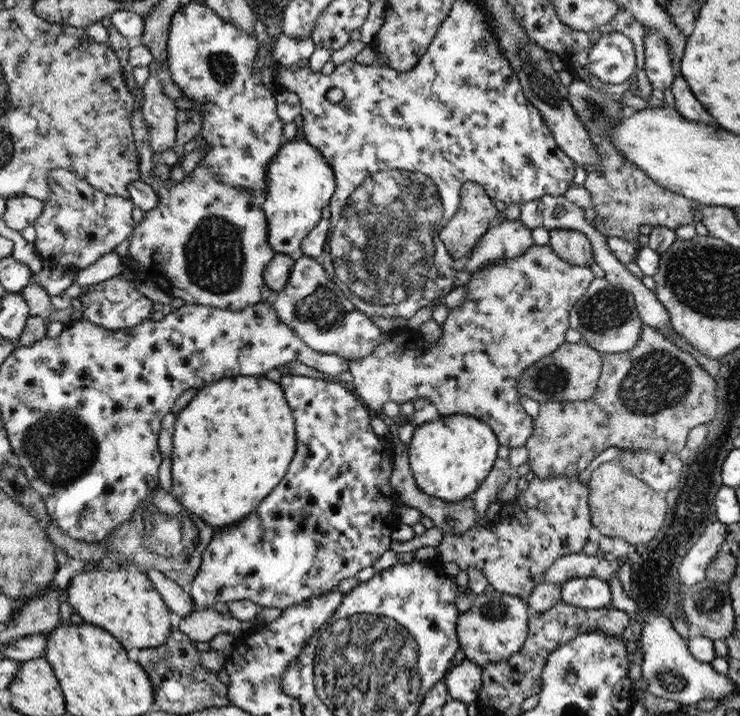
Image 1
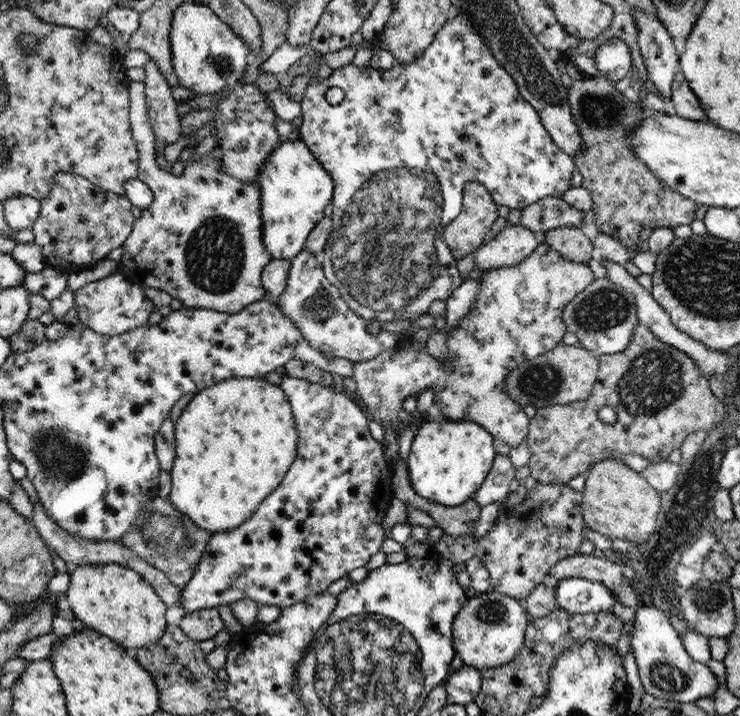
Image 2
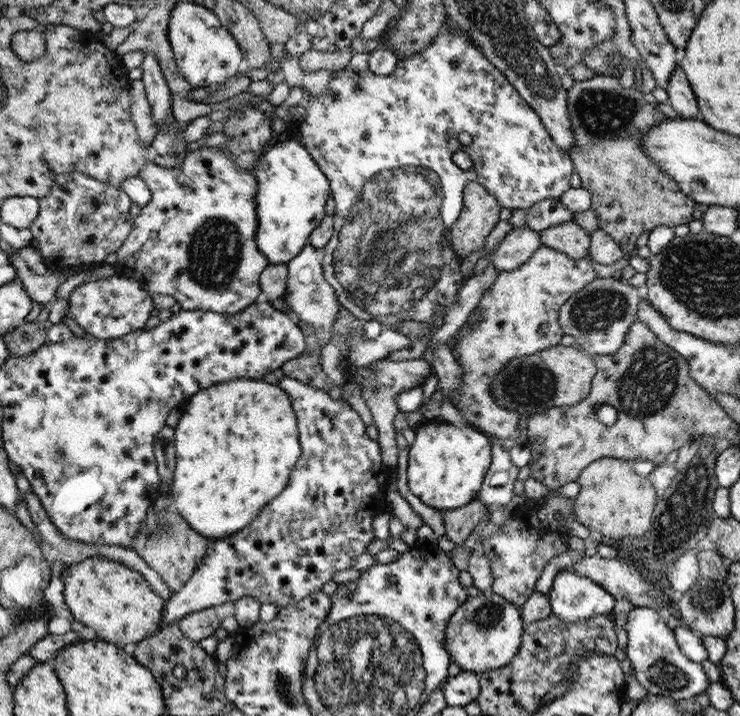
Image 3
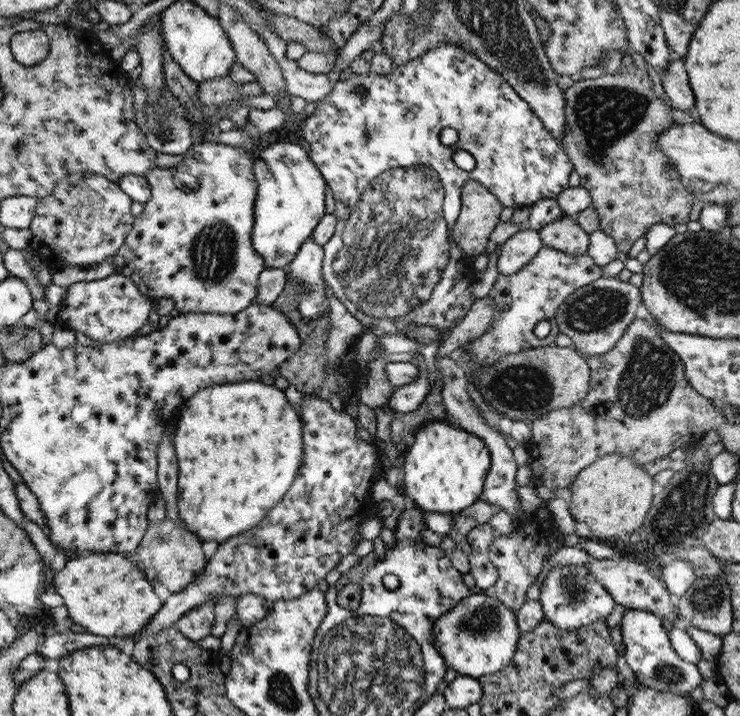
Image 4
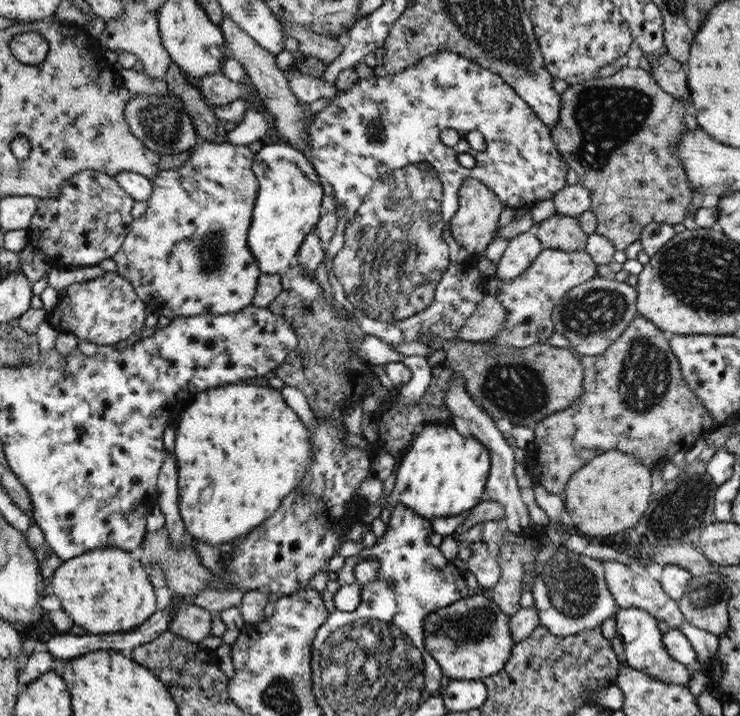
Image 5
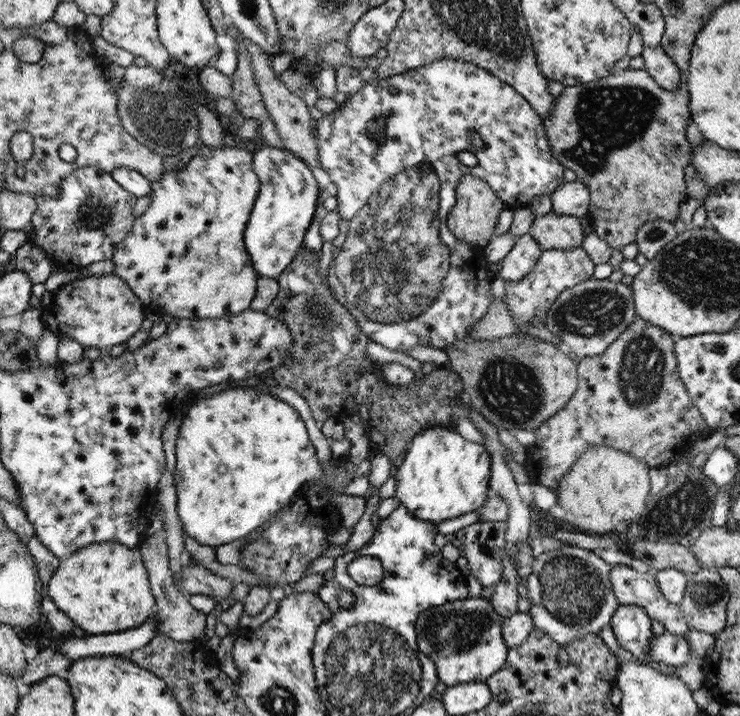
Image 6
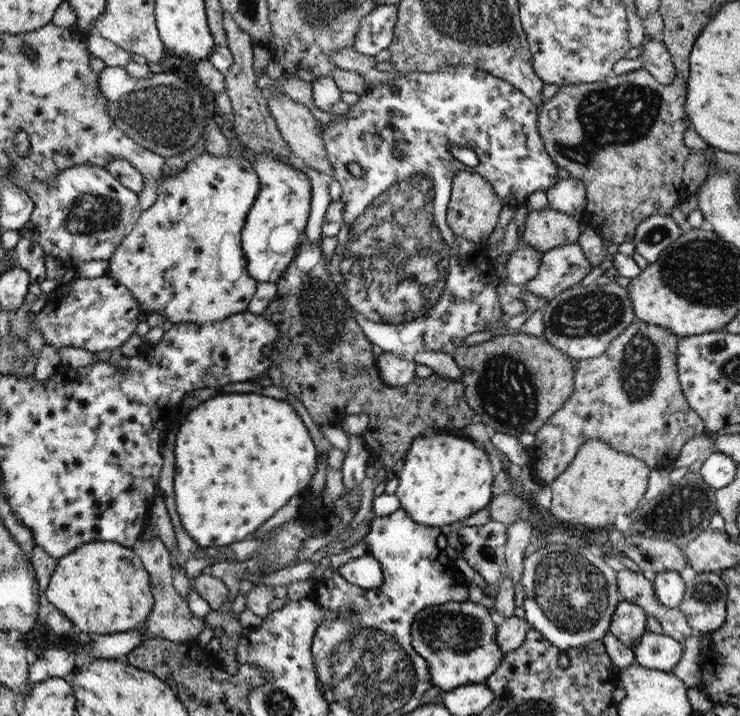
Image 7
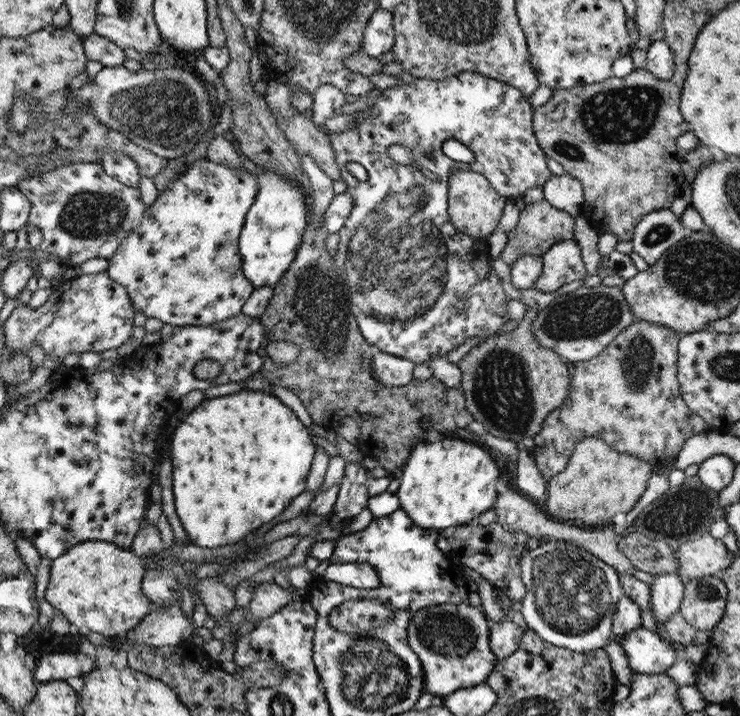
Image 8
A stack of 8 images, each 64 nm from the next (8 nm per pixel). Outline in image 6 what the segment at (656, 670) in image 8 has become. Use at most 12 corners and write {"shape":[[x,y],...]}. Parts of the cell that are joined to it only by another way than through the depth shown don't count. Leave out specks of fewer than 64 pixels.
{"shape":[[665,631],[649,642],[649,658],[681,667],[692,649],[685,636]]}

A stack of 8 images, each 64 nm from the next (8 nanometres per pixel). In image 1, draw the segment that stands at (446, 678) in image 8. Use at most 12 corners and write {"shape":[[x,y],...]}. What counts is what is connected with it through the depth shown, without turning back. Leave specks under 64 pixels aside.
{"shape":[[486,592],[459,614],[465,658],[506,661],[528,638],[526,600]]}

